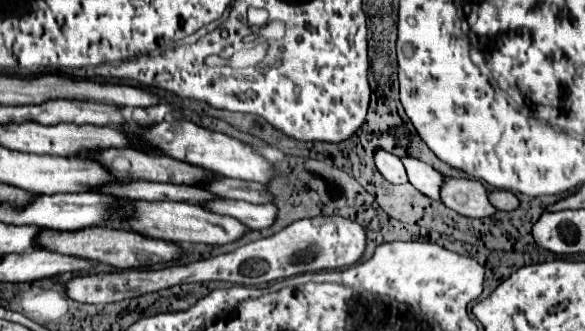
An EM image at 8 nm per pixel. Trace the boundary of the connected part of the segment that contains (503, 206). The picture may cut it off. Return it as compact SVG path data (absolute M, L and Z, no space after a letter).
M496 189L496 191L490 193L490 201L500 211L514 211L520 205L520 201L518 201L518 197L514 193L500 191L500 189Z

